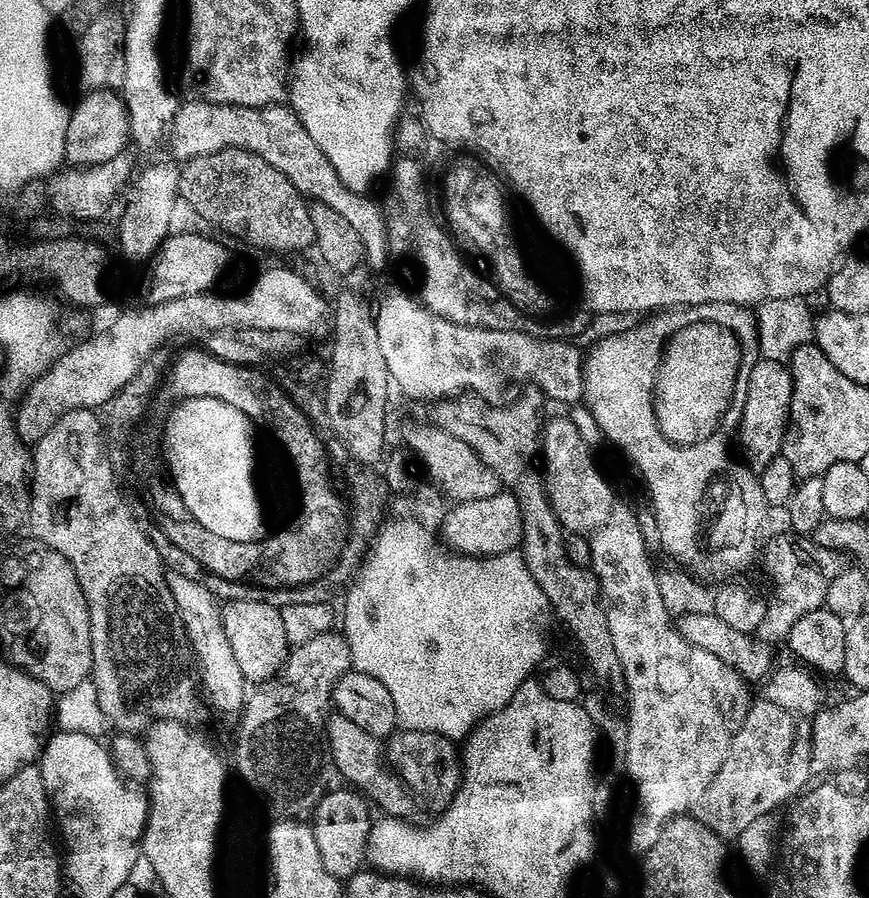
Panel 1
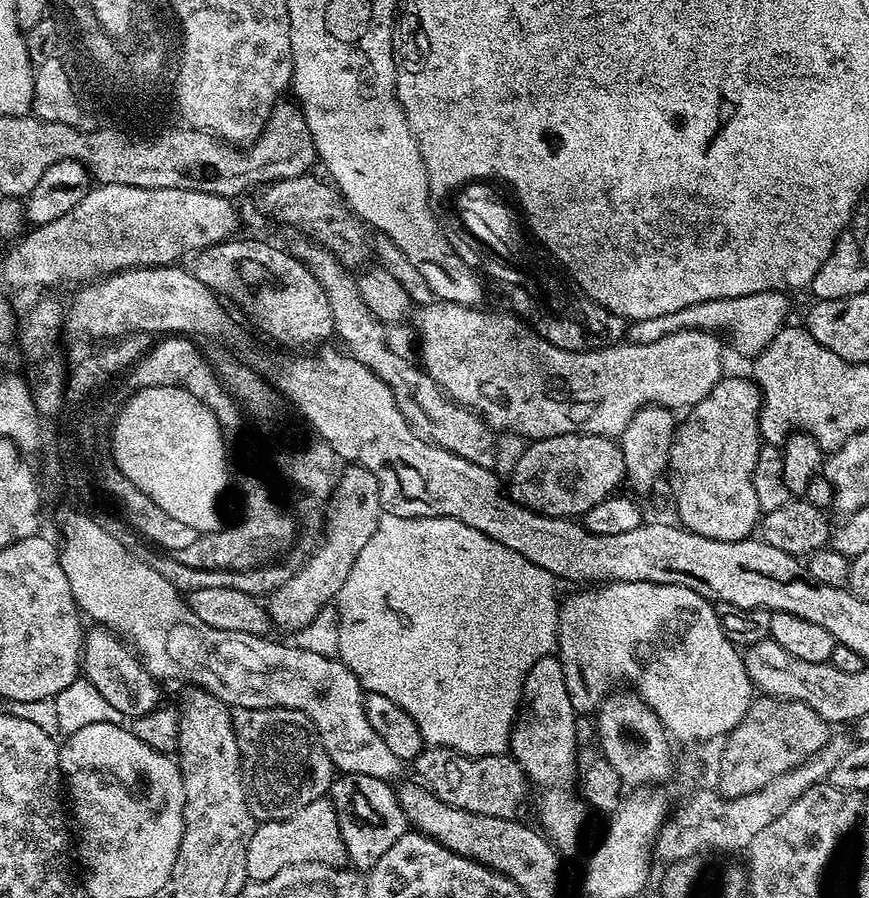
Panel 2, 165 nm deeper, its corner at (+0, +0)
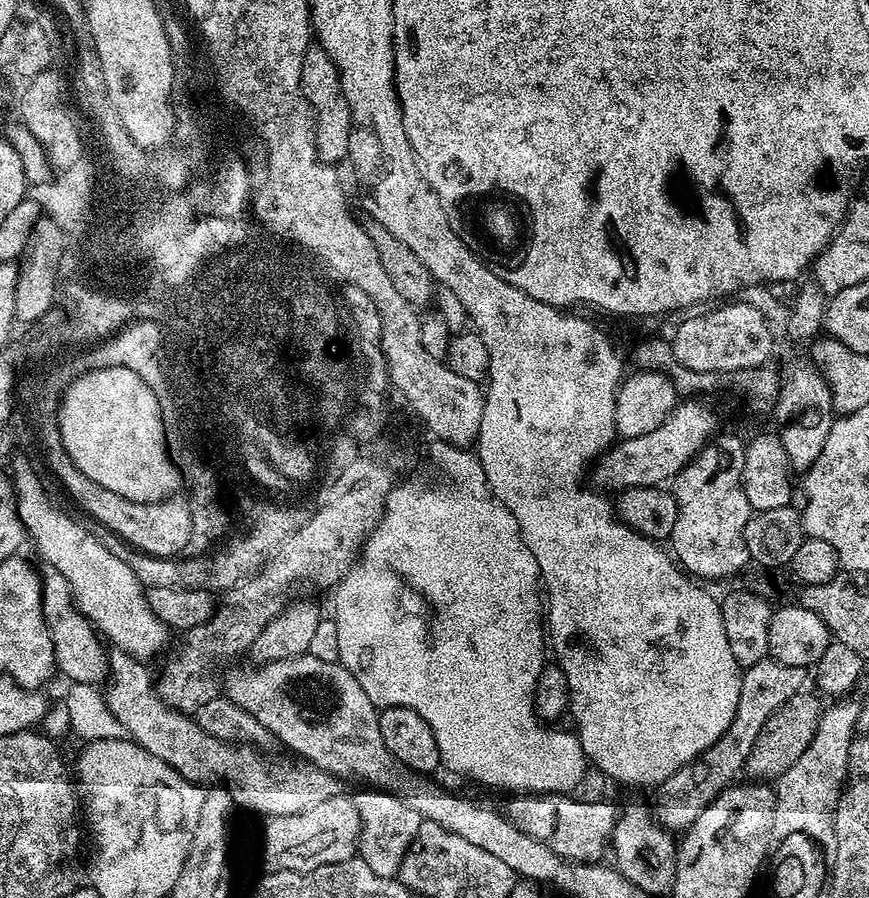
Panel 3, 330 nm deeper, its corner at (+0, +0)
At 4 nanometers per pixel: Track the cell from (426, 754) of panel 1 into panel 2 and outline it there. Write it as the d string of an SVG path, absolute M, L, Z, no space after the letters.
M431 745L416 756L414 767L423 785L442 802L493 818L517 819L521 815L519 812L524 804L524 795L530 789L530 781L523 769L508 754L470 757L452 748Z

